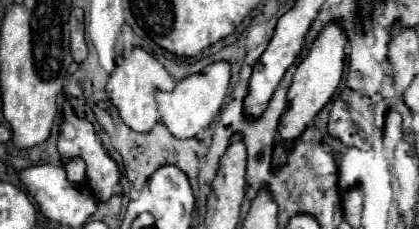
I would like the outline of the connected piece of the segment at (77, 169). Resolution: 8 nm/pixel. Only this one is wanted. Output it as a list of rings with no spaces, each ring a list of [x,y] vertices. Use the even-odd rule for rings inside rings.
[[[75,158],[75,160],[71,160],[71,162],[65,164],[65,172],[67,172],[67,178],[71,182],[81,184],[85,180],[85,162],[81,158]]]

